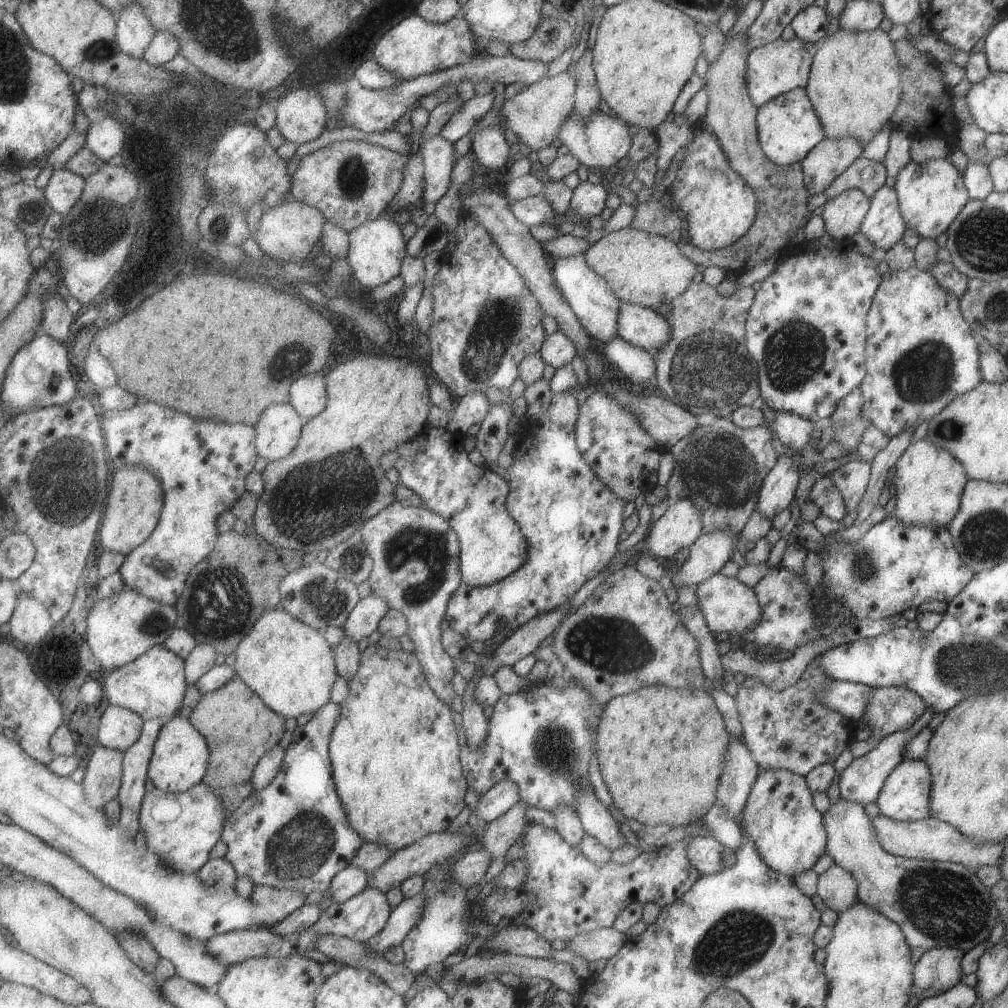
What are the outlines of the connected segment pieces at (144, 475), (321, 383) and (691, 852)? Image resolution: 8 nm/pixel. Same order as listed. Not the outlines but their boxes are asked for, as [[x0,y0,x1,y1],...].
[[101,466,166,556],[292,374,329,420],[688,836,725,875]]

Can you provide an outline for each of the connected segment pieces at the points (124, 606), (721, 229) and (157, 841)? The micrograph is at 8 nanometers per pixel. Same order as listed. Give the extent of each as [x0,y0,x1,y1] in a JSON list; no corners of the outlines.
[[88,588,179,673],[670,125,758,251],[141,781,228,874]]

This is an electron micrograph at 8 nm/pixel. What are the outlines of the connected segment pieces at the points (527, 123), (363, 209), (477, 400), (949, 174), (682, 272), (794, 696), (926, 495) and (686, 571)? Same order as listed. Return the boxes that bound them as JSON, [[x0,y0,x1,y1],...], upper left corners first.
[[502,71,578,155],[293,140,412,232],[448,391,492,435],[895,157,971,240],[585,226,697,310],[735,656,859,777],[894,438,968,528],[670,530,739,590]]

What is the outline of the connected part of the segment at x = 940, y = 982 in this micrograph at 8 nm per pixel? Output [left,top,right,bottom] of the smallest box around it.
[915,948,965,995]

